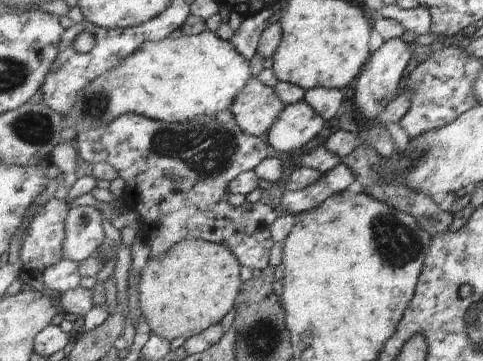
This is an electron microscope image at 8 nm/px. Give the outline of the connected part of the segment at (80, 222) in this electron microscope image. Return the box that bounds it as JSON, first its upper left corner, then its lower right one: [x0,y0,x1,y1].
[63,206,108,263]

